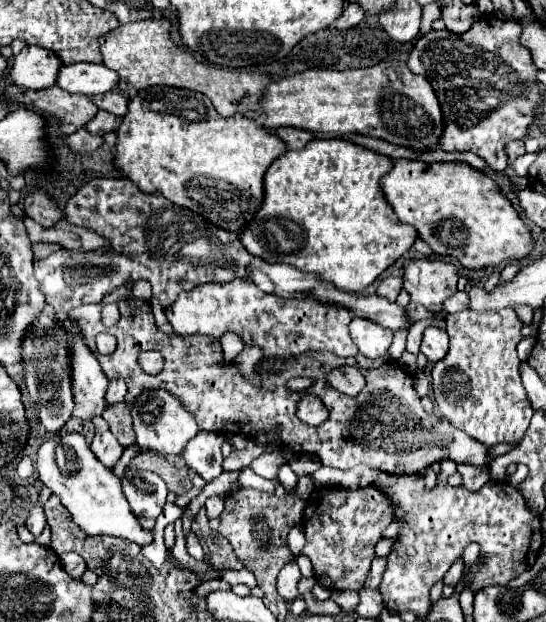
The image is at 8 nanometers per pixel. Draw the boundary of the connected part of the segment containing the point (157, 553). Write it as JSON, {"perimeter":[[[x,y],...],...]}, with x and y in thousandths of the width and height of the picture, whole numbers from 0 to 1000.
{"perimeter":[[[282,855],[282,871],[271,875],[271,878],[264,878],[264,881],[260,881],[260,891],[264,891],[286,913],[293,913],[293,910],[304,904],[304,897],[308,897],[308,884],[304,884],[304,878],[300,878],[297,859]]]}

